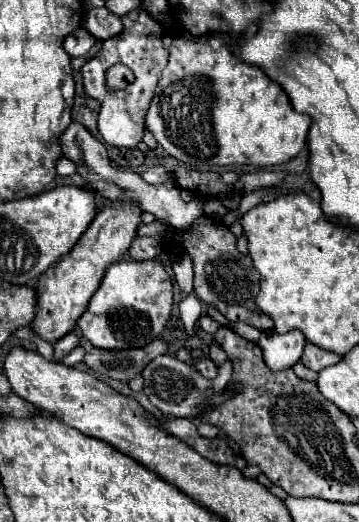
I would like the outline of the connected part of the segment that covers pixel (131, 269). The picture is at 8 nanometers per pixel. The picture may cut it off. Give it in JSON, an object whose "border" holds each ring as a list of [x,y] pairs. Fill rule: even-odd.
{"border":[[[157,258],[145,262],[119,260],[107,268],[99,290],[93,294],[87,312],[83,312],[77,326],[95,348],[143,348],[163,332],[171,316],[171,308],[173,284]]]}

